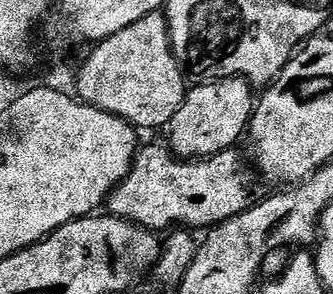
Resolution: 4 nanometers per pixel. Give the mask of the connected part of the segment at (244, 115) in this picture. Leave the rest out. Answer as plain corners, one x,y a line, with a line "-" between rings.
217,79
204,81
187,92
184,104
174,113
170,124
173,155
184,161
193,159
210,159
219,151
231,151
240,138
245,138
252,121
254,110
253,88
247,79

